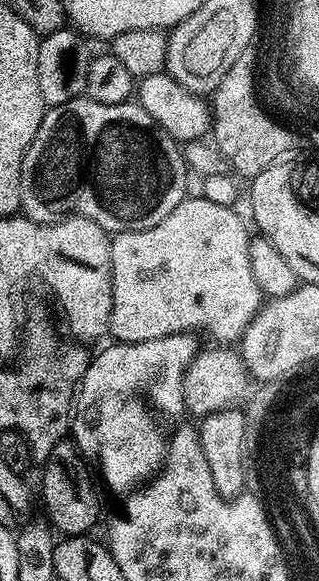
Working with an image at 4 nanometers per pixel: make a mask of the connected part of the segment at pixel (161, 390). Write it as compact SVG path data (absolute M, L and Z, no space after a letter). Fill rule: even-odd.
M181 332L164 338L152 338L135 344L110 342L90 361L76 393L69 435L87 461L94 460L110 492L129 494L158 475L166 462L171 435L182 414L187 411L184 398L185 372L200 351L193 335Z

